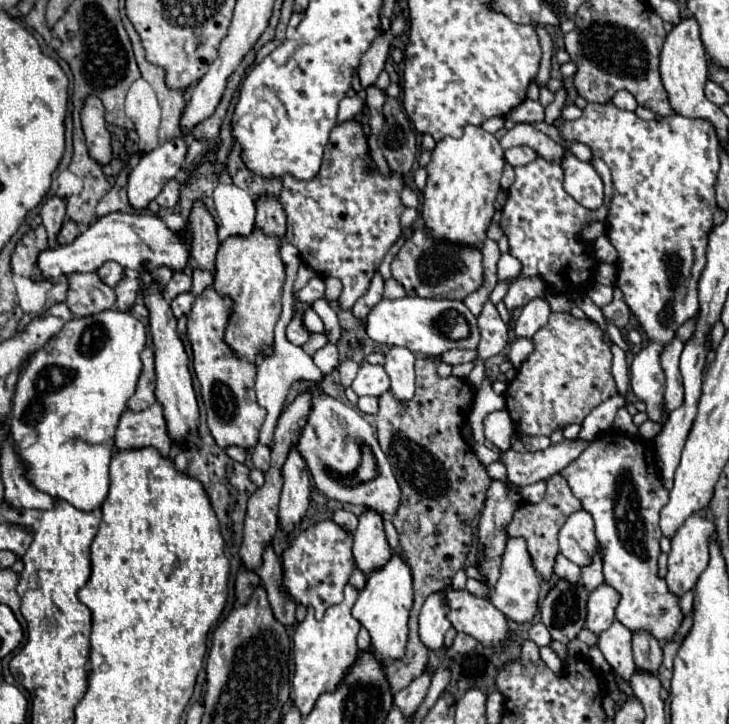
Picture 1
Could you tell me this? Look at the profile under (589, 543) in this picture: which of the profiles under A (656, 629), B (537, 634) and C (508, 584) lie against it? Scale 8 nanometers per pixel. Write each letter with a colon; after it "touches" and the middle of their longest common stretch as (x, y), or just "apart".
A: touches (593, 523)
B: apart
C: apart

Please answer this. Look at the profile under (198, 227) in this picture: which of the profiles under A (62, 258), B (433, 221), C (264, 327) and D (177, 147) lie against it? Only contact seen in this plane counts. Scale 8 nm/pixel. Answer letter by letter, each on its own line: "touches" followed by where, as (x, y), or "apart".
A: touches (190, 240)
B: apart
C: touches (215, 256)
D: apart

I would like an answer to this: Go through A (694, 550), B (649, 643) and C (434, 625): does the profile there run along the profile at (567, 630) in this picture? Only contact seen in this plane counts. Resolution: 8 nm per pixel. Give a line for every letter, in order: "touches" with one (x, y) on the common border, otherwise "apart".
A: apart
B: apart
C: apart

